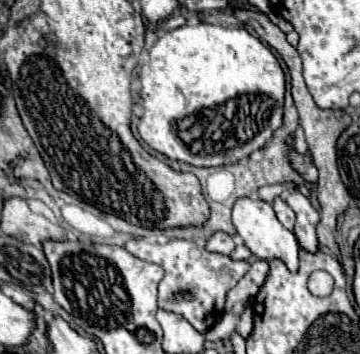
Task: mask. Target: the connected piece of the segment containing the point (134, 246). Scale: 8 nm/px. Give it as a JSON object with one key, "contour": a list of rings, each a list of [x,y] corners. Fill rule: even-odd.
{"contour":[[[130,239],[124,245],[132,255],[136,255],[142,261],[156,263],[164,269],[164,279],[158,287],[158,307],[172,311],[176,315],[182,315],[198,333],[206,333],[224,311],[224,297],[230,287],[234,287],[240,277],[246,275],[248,263],[246,261],[232,261],[226,255],[210,253],[204,247],[196,247],[192,241],[186,239],[174,239],[170,243],[150,243],[146,239]],[[178,289],[188,289],[194,293],[192,301],[176,301],[174,293]]]}

